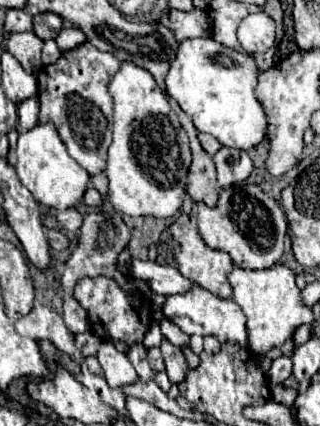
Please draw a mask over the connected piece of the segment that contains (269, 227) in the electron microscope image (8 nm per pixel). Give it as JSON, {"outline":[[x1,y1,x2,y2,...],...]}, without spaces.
{"outline":[[240,183,240,185,220,189,216,207,196,203,194,209,198,217,198,231,204,243,212,249,230,253,232,261,238,267,268,269,280,259,284,251,284,237,286,237,288,221,278,201,274,201,258,185]]}

